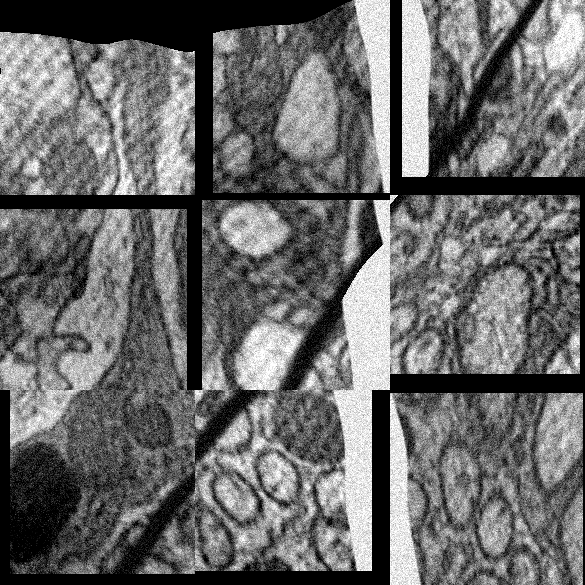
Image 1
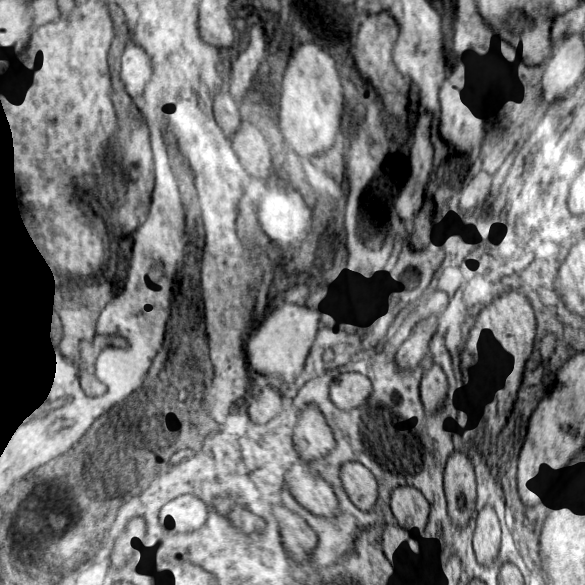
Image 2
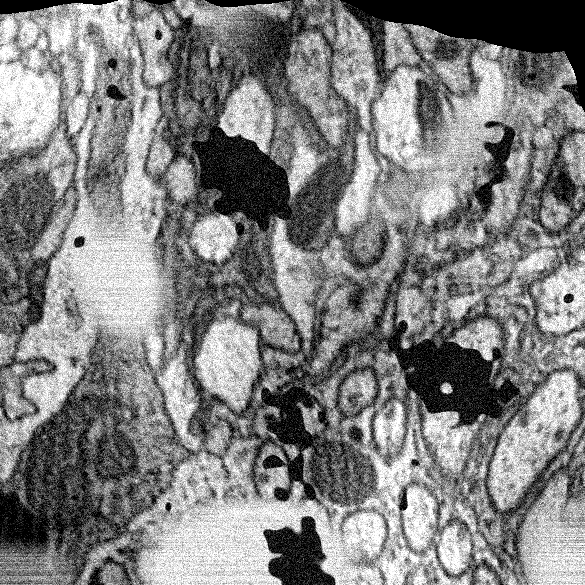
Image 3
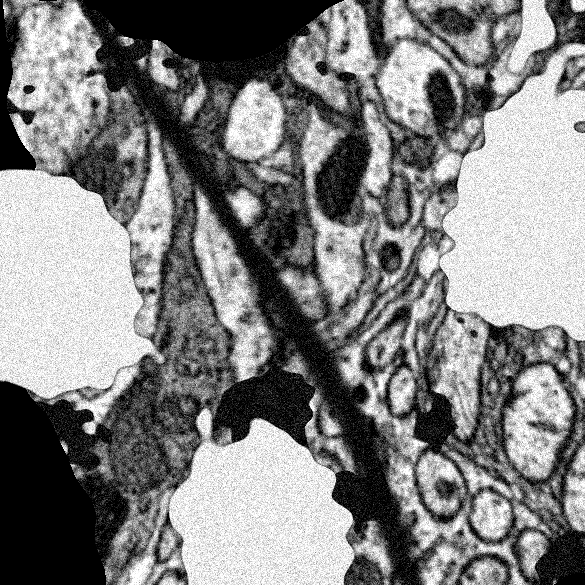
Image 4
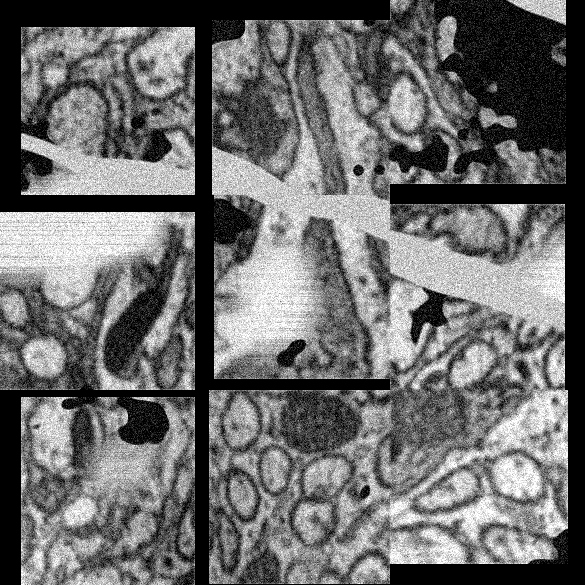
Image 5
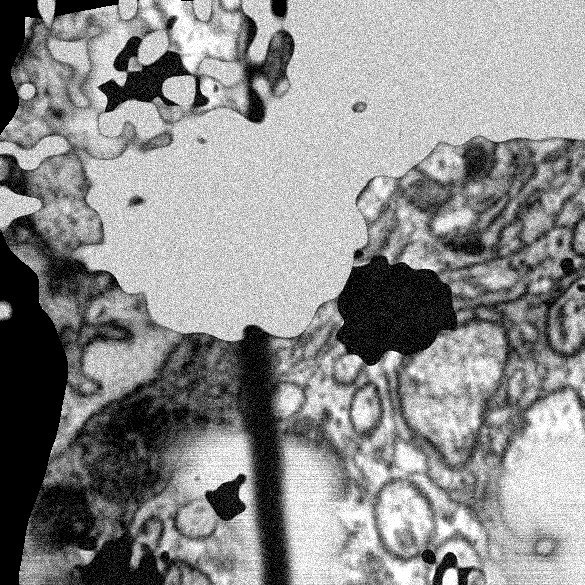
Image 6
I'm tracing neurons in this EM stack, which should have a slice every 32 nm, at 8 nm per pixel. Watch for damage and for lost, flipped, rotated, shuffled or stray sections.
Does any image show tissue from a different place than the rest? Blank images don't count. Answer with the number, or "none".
none

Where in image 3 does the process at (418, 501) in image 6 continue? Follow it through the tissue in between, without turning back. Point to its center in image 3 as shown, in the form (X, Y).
(420, 512)

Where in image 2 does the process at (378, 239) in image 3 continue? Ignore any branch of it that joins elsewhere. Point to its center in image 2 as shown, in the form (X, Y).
(421, 237)

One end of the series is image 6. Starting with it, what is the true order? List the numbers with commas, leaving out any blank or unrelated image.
6, 2, 4, 5, 1, 3

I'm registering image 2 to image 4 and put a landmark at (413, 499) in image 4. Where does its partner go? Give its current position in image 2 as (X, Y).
(440, 507)

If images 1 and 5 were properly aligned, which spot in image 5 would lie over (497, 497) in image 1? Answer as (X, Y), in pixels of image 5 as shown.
(407, 79)

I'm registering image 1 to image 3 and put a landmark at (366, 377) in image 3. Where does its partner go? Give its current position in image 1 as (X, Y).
(406, 313)

